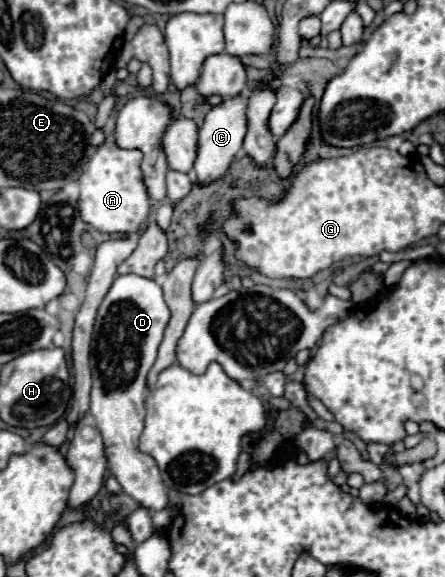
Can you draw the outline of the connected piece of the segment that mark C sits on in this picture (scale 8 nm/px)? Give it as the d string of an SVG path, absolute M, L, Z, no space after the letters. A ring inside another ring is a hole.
M244 95L226 97L226 99L222 99L218 105L214 105L214 107L206 113L204 125L200 127L198 157L196 157L196 163L194 163L194 169L196 169L196 175L198 175L196 181L214 181L216 177L224 175L224 169L228 169L228 165L232 163L232 157L236 157L236 153L242 149L242 141L244 141L246 129L248 129L248 125L246 125L246 97L244 97Z

